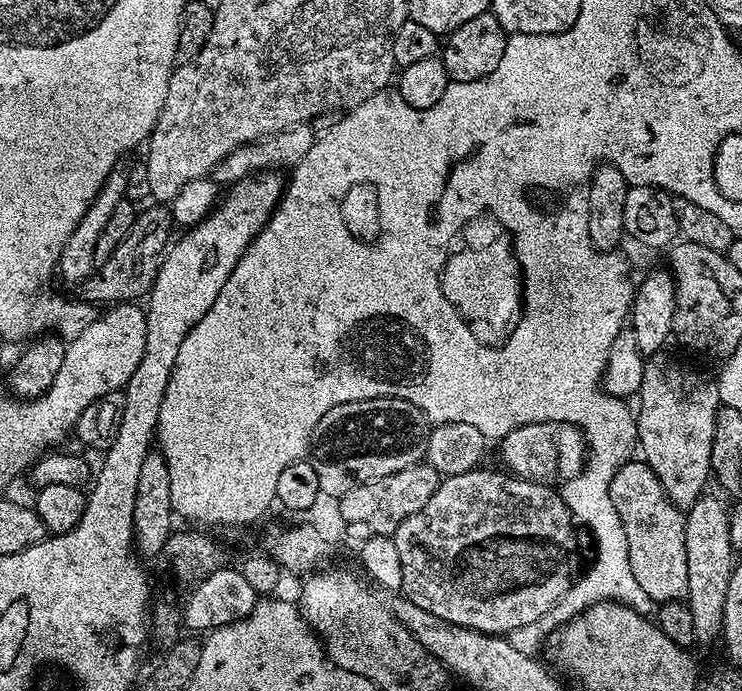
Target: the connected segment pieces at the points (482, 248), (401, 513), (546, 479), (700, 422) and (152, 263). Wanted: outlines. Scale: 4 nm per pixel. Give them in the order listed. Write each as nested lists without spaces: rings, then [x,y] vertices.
[[[495,222],[484,223],[477,223],[467,229],[466,237],[472,248],[453,251],[449,255],[440,272],[440,285],[442,294],[446,294],[473,334],[484,344],[499,346],[515,330],[521,318],[524,285],[520,263],[516,261],[508,233]]]
[[[427,462],[411,464],[406,470],[398,470],[398,474],[386,474],[386,478],[374,478],[374,482],[366,482],[362,486],[354,486],[354,490],[346,490],[344,496],[339,497],[341,521],[362,522],[370,526],[372,533],[378,536],[391,536],[410,518],[410,514],[418,514],[434,490],[438,490],[441,475],[434,466]]]
[[[534,422],[523,424],[499,441],[500,456],[504,459],[503,467],[511,475],[529,480],[535,484],[559,485],[565,480],[580,475],[586,467],[586,445],[584,433],[574,424],[566,422]]]
[[[652,358],[644,365],[642,374],[642,386],[638,393],[640,400],[640,412],[635,413],[636,435],[638,448],[642,453],[645,464],[658,474],[658,482],[662,482],[662,488],[666,494],[681,510],[692,507],[692,503],[699,500],[705,491],[704,483],[712,476],[712,439],[716,429],[716,411],[721,408],[720,391],[715,383],[672,360],[660,360]]]
[[[152,207],[156,208],[148,208],[145,211],[143,209],[137,213],[134,226],[114,254],[78,286],[79,299],[83,303],[131,303],[143,299],[151,291],[160,257],[170,242],[170,228],[173,229],[174,226],[173,217],[167,207]]]

